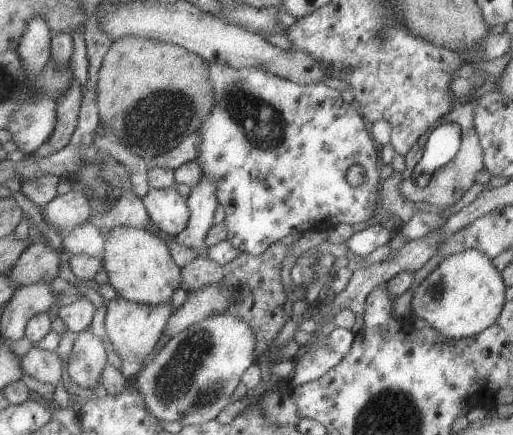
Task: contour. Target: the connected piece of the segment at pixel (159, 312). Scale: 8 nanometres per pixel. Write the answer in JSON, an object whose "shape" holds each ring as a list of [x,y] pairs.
{"shape":[[[118,294],[114,299],[106,303],[104,320],[106,335],[114,345],[116,353],[122,359],[120,369],[130,381],[134,381],[138,373],[140,373],[142,361],[146,357],[152,357],[159,349],[160,344],[158,341],[165,334],[165,327],[174,312],[174,305],[170,302],[143,304],[123,298]]]}

